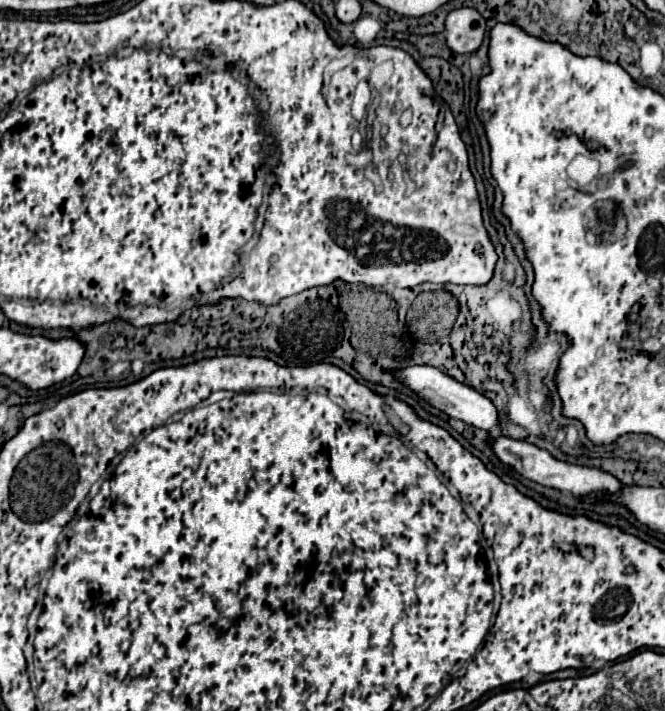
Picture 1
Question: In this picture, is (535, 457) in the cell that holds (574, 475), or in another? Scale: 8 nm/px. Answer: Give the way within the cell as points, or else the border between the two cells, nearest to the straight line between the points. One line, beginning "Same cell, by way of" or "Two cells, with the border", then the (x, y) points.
Same cell, by way of (553, 469)

